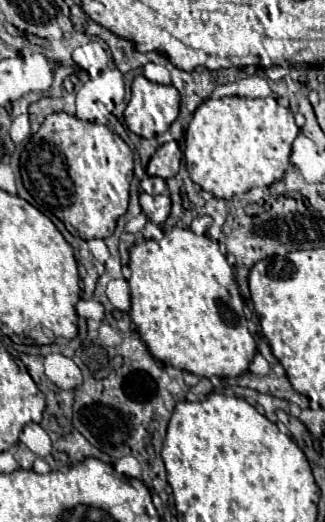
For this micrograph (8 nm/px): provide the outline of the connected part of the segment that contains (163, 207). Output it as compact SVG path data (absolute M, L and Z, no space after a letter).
M140 193L140 207L148 215L152 223L164 223L166 217L170 215L170 197L164 195L148 195Z

